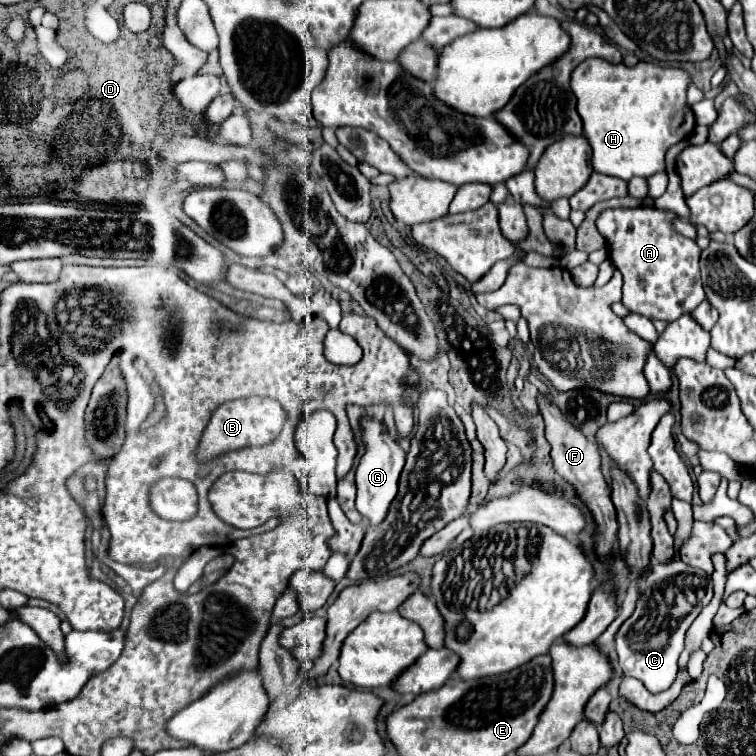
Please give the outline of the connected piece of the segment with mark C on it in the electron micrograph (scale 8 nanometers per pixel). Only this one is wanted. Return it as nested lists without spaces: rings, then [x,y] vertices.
[[[654,562],[634,614],[616,632],[616,650],[624,676],[642,680],[650,692],[666,690],[674,682],[678,670],[678,658],[684,650],[684,634],[710,600],[712,580],[706,572],[690,568],[684,562]]]

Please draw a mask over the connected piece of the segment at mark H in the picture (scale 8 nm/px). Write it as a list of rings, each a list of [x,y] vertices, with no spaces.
[[[588,58],[578,64],[572,72],[572,92],[578,98],[578,114],[584,122],[584,138],[592,146],[592,168],[600,174],[630,180],[634,176],[650,178],[652,174],[664,170],[666,150],[684,140],[694,130],[694,114],[686,102],[686,86],[690,74],[682,68],[666,68],[652,62],[638,62],[628,68],[622,62],[610,64],[600,58]]]

